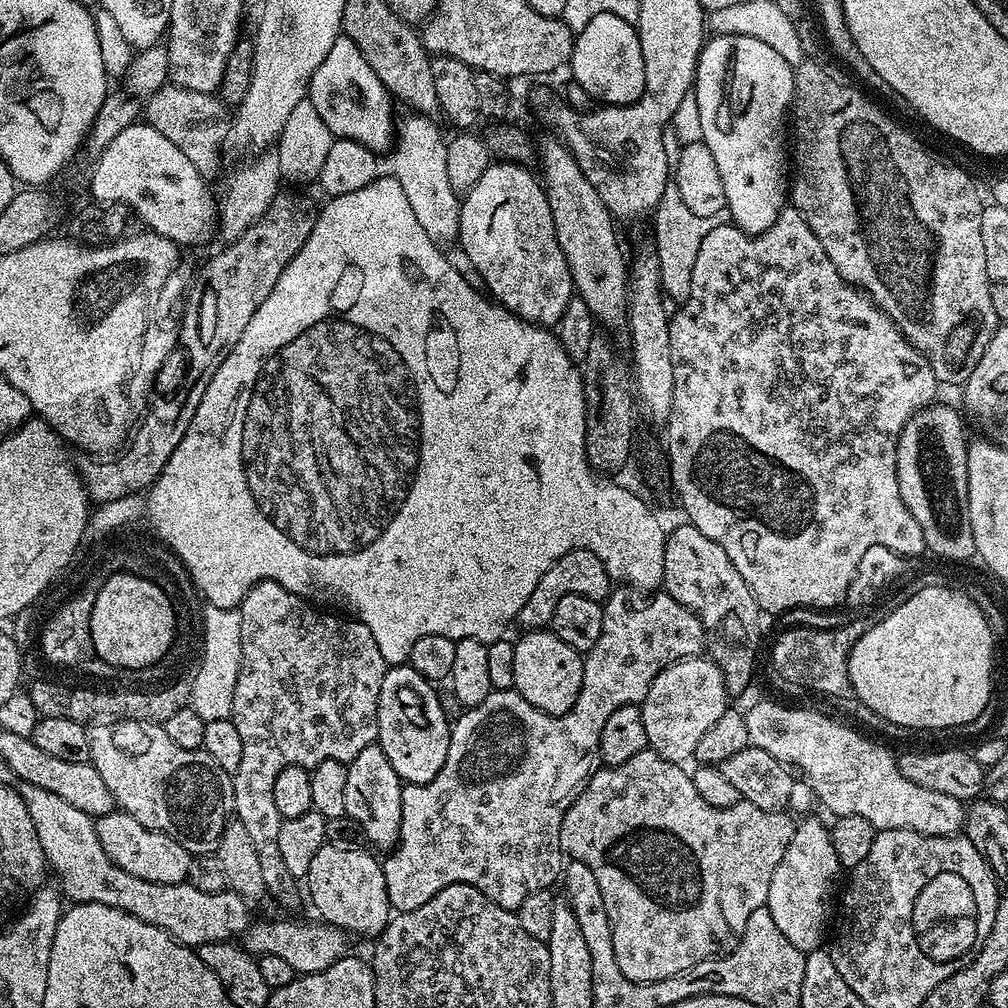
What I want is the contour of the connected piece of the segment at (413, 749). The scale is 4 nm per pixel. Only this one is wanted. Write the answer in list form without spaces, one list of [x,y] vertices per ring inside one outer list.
[[[392,666],[385,671],[382,690],[378,694],[379,746],[386,754],[386,758],[390,758],[390,766],[394,766],[401,781],[409,784],[429,784],[440,773],[446,762],[450,720],[445,713],[441,697],[436,697],[436,692],[432,688],[435,687],[411,666]]]

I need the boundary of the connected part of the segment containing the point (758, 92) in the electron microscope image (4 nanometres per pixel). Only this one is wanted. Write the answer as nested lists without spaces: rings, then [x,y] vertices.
[[[716,34],[700,49],[700,59],[696,62],[694,95],[698,102],[700,140],[710,150],[710,154],[714,154],[714,163],[718,166],[718,174],[722,176],[722,190],[724,191],[727,215],[732,215],[730,220],[735,227],[740,228],[750,236],[757,236],[758,233],[765,232],[775,222],[780,209],[785,207],[786,204],[786,180],[784,184],[784,116],[786,120],[792,106],[792,98],[796,95],[796,77],[793,65],[786,62],[783,52],[766,46],[766,42],[758,42],[758,38]]]

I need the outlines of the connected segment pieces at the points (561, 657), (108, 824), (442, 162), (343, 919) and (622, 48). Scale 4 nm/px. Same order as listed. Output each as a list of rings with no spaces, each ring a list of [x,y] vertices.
[[[532,630],[520,641],[515,641],[513,650],[513,682],[515,691],[539,712],[548,716],[565,716],[576,704],[582,690],[584,662],[581,653],[548,630]]]
[[[113,810],[95,821],[96,833],[102,844],[102,850],[126,874],[134,874],[134,878],[142,878],[155,884],[182,884],[187,881],[190,862],[193,855],[174,838],[165,832],[156,832],[152,828],[142,826],[134,817],[123,810]]]
[[[408,114],[401,124],[399,121],[394,132],[394,147],[390,152],[393,172],[391,175],[396,186],[402,190],[406,202],[410,202],[410,210],[414,218],[418,218],[418,226],[426,230],[429,241],[437,246],[448,246],[460,235],[462,200],[446,178],[448,145],[445,137],[440,137],[435,124],[433,119],[419,114]]]
[[[325,844],[318,854],[314,854],[314,862],[310,862],[306,883],[312,904],[320,911],[319,919],[323,923],[345,934],[353,932],[356,936],[376,938],[390,919],[388,887],[381,861],[364,851],[360,848],[337,850]]]
[[[598,14],[575,37],[570,61],[571,79],[608,106],[634,104],[644,92],[644,55],[639,31],[614,14]]]

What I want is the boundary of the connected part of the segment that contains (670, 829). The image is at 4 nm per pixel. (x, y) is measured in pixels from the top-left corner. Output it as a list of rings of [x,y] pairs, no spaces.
[[[651,750],[634,754],[634,758],[626,758],[626,762],[621,764],[597,767],[566,810],[560,827],[560,847],[563,855],[590,866],[590,871],[594,873],[598,887],[602,890],[602,902],[606,902],[608,932],[612,935],[618,970],[635,984],[653,984],[659,980],[674,978],[674,974],[682,974],[698,966],[698,962],[715,960],[717,956],[726,956],[733,952],[742,938],[742,930],[746,930],[746,921],[750,914],[767,905],[770,878],[774,878],[774,870],[778,862],[782,862],[782,854],[786,854],[786,846],[790,846],[794,831],[794,820],[784,810],[759,808],[747,802],[729,808],[710,806],[710,802],[706,802],[698,795],[698,790],[694,790],[691,775],[680,768],[683,767],[677,761],[662,758]]]

